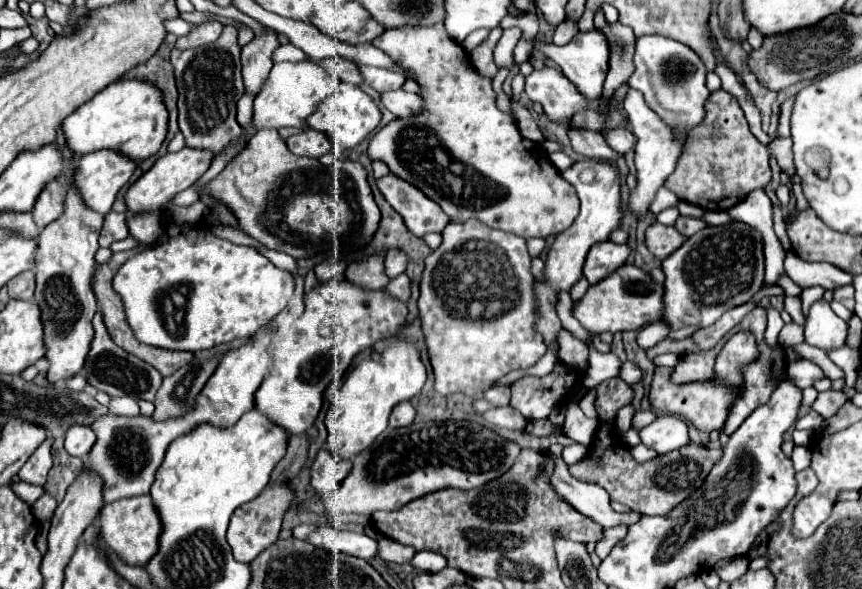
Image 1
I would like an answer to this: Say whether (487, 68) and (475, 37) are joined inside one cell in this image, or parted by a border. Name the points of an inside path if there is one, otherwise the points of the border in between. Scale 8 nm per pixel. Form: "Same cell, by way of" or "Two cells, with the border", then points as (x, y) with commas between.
Two cells, with the border (469, 52), (473, 51), (480, 43), (482, 43), (482, 41), (485, 41), (485, 38), (488, 37), (488, 35), (490, 34), (490, 30)

